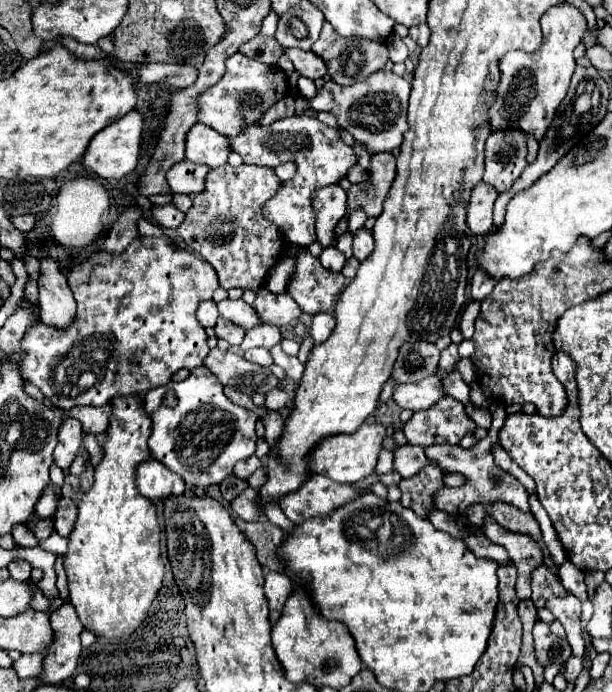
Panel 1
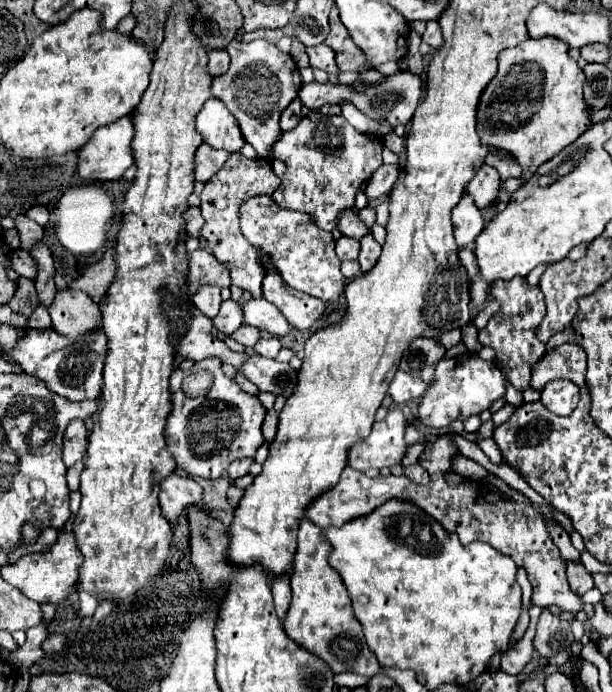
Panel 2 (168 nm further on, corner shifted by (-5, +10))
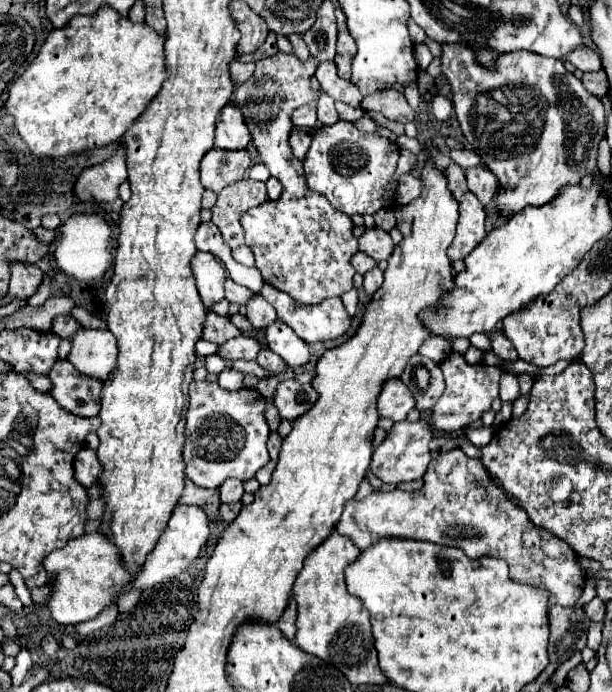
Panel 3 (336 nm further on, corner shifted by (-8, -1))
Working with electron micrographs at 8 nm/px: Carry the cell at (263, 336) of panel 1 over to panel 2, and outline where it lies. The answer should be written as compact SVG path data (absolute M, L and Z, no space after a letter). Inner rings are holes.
M244 324L242 328L238 328L238 332L234 332L234 334L232 334L232 338L234 338L236 342L240 342L240 344L244 344L244 346L252 348L252 346L260 340L260 330L258 330L258 328L254 328L254 326Z

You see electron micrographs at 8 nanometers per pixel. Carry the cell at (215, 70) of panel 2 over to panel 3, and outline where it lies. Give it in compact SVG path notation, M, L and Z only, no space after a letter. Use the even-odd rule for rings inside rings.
M233 61L231 67L229 67L229 71L231 71L231 79L233 79L235 83L245 83L247 79L253 77L253 73L255 73L255 63Z

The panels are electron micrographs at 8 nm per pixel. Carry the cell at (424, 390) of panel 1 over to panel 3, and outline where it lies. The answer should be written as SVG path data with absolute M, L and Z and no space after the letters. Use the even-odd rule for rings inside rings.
M387 379L383 383L381 395L377 399L377 411L381 417L387 417L393 423L399 423L399 421L405 421L407 413L413 407L415 407L413 395L411 395L409 387L405 387L405 383L401 383L401 379Z

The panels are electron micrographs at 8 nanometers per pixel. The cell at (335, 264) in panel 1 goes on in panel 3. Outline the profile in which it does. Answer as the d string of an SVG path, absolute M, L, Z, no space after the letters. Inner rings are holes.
M357 251L357 253L353 255L351 263L353 263L355 271L357 271L357 273L361 273L361 275L365 275L367 271L371 271L371 269L377 265L369 255L365 255L365 253L361 253L361 251Z

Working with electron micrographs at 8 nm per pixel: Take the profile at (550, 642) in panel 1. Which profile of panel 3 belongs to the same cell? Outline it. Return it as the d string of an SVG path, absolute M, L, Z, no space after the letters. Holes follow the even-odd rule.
M553 605L549 609L549 657L553 663L565 663L565 659L587 645L589 623L583 607Z

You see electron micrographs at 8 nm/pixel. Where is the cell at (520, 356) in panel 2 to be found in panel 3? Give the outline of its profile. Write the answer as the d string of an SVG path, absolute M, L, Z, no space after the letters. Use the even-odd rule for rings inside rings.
M503 331L491 333L491 343L493 343L493 353L499 355L501 359L505 359L505 361L519 359L519 357L517 357L517 351L515 351L515 347L513 347L513 343L505 337Z

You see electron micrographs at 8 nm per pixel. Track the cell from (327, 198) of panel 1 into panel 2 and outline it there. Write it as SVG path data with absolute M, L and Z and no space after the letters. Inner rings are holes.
M346 208L346 210L340 212L336 228L338 228L344 236L348 236L348 238L356 238L356 240L360 240L364 234L370 232L352 208Z

